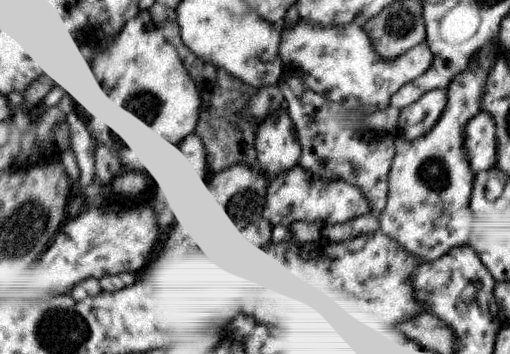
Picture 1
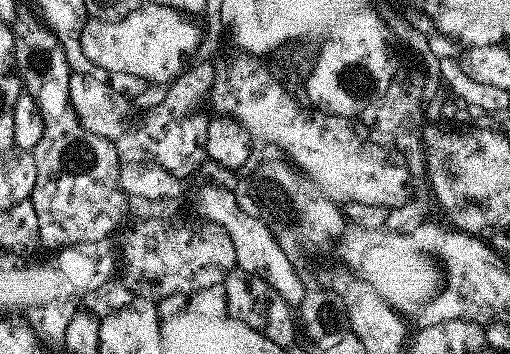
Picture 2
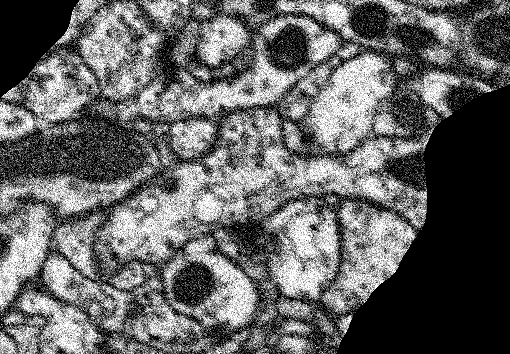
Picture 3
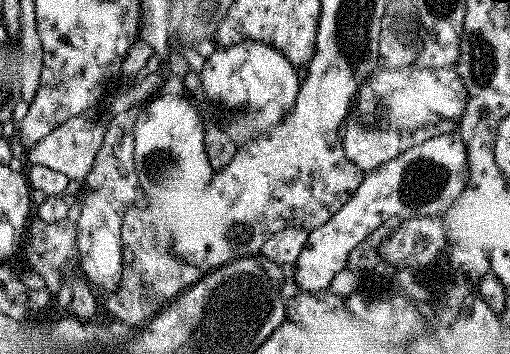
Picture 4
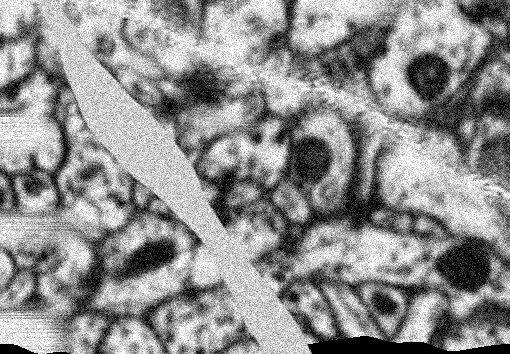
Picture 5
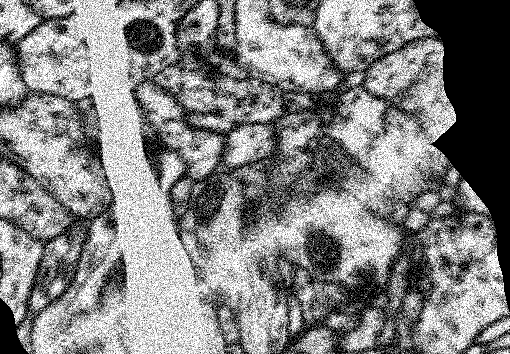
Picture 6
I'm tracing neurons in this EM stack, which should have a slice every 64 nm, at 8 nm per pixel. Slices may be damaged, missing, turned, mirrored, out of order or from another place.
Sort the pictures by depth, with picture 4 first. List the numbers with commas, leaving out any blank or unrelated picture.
4, 3, 2, 6, 1, 5

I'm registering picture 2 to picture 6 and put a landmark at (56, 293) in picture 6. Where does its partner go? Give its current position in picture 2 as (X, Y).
(280, 317)

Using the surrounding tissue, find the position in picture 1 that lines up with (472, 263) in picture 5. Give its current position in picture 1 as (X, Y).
(56, 327)

